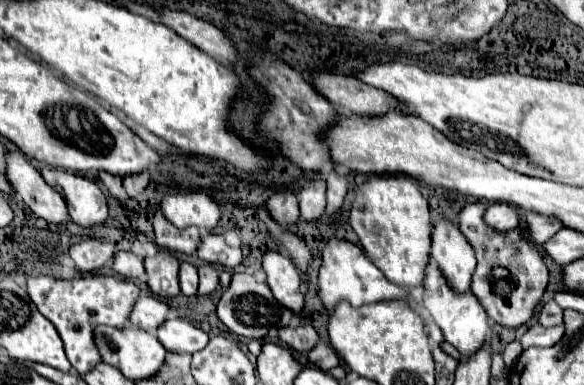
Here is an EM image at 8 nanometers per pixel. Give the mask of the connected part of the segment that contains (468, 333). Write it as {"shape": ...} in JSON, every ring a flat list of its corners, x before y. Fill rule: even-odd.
{"shape":[[429,262,425,274,427,276,423,282,423,306,431,314,431,318,437,322,437,326,443,330,445,340,451,342,461,352,463,358,467,358,469,354,477,352,483,346,483,342,487,340,487,332,489,332,487,312,471,290,467,290,465,294,455,292,449,286,449,282,445,282,445,276,441,276,437,266,433,266,433,262]]}

